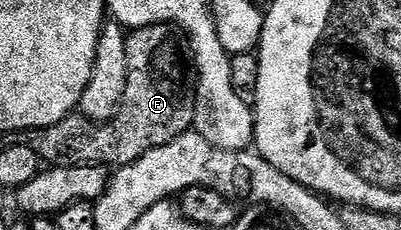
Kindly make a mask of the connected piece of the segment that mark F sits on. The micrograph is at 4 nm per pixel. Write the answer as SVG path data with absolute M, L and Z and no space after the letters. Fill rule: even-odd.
M168 24L133 29L126 38L128 78L122 95L122 107L105 122L71 114L47 128L30 129L28 143L32 150L36 150L39 161L52 168L92 164L117 170L125 164L136 162L148 154L148 150L168 146L168 142L191 131L194 127L195 89L182 85L186 64L188 68L188 52L180 36L178 41L177 35L179 33Z

